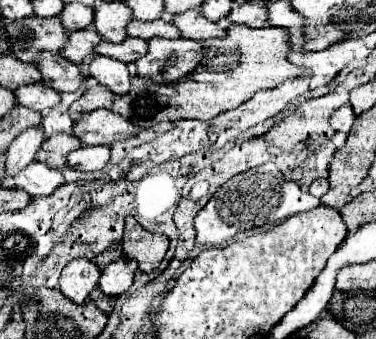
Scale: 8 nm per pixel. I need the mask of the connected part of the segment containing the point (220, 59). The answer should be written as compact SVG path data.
M233 23L227 29L225 39L209 39L203 41L205 59L201 61L201 71L195 71L189 79L181 83L145 83L141 77L133 77L133 87L127 95L117 97L111 111L117 111L133 125L151 127L161 121L177 121L177 119L213 119L215 115L237 109L257 91L275 89L287 79L301 77L305 67L293 65L287 61L291 53L289 29L285 27L261 27L251 29L245 25Z

